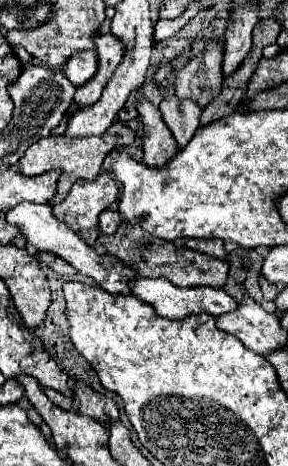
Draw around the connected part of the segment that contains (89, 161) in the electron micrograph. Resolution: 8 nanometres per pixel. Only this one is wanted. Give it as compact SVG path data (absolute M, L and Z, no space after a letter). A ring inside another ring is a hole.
M111 124L101 136L89 136L81 140L73 140L67 136L47 136L27 148L23 158L19 160L19 172L25 176L39 176L49 170L61 170L61 176L57 180L57 196L65 198L77 180L95 180L95 176L101 172L103 158L113 148L129 146L133 140L135 140L135 132L123 124Z

